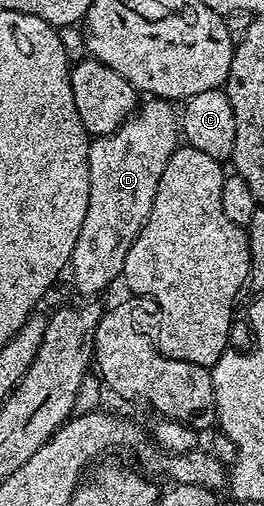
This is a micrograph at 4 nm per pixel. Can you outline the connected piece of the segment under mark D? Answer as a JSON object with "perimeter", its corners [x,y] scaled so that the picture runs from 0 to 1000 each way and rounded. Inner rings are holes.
{"perimeter":[[[572,192],[553,202],[545,211],[538,206],[496,233],[470,239],[462,251],[409,267],[348,273],[330,292],[337,413],[322,413],[322,437],[307,445],[307,460],[292,460],[292,484],[277,484],[277,500],[261,506],[261,543],[269,536],[269,551],[314,587],[360,587],[371,575],[398,573],[432,551],[462,545],[473,508],[580,413],[610,342],[625,342],[640,310],[686,283],[686,243],[667,213],[659,219],[648,213],[659,209],[629,196]]]}

